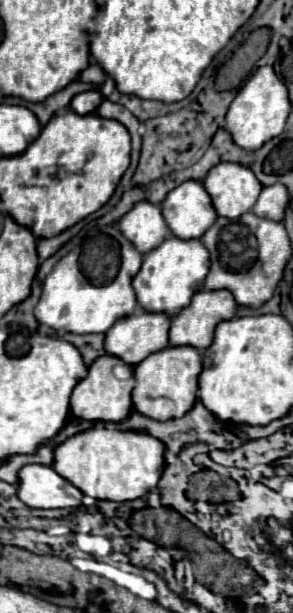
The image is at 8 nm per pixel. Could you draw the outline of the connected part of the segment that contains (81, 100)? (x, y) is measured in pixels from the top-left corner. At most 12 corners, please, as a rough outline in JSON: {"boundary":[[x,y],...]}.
{"boundary":[[86,91],[72,99],[70,109],[78,115],[94,113],[102,95]]}

